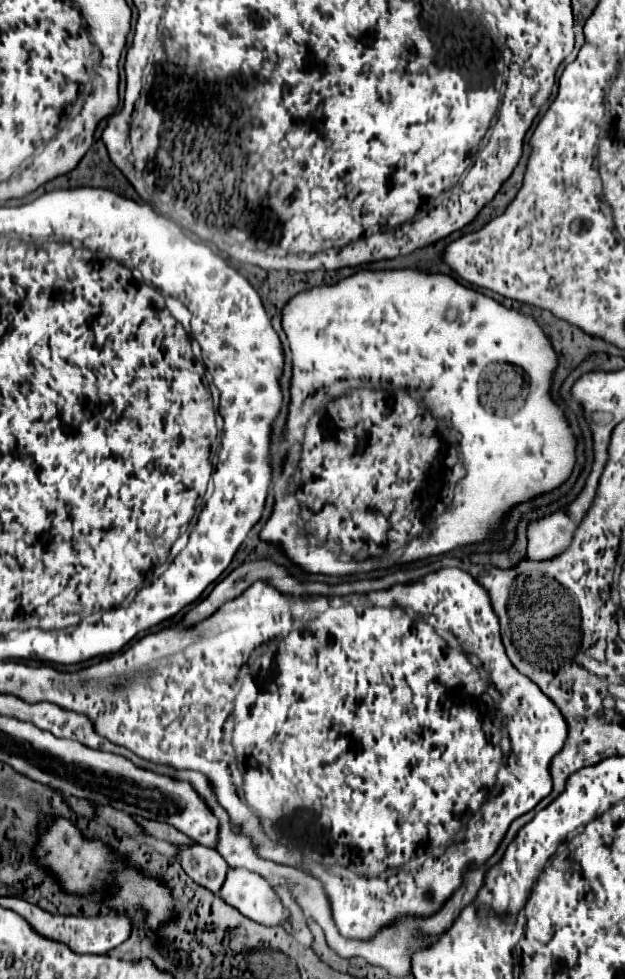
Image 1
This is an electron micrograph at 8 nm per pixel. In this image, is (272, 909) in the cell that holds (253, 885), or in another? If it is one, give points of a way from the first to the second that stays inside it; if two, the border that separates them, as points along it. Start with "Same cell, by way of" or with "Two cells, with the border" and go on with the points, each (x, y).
Same cell, by way of (260, 900)

